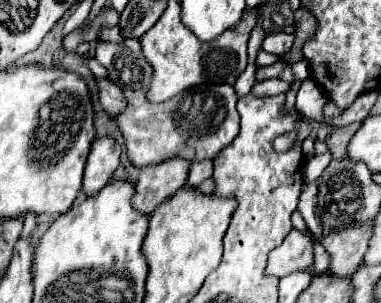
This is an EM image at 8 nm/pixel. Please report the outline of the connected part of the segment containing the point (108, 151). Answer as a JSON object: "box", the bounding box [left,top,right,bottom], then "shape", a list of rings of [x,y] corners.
{"box":[82,138,120,196],"shape":[[[110,138],[94,140],[86,162],[86,170],[84,170],[82,192],[86,196],[94,196],[100,188],[104,188],[112,180],[118,166],[120,166],[118,144]]]}

